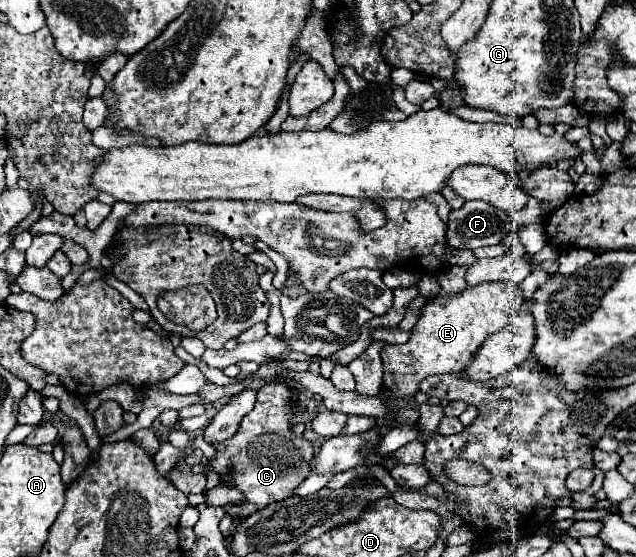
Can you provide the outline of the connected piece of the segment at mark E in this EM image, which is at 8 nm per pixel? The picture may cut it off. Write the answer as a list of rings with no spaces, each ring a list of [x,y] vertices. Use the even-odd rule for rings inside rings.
[[[510,281],[484,283],[474,289],[446,299],[430,301],[418,317],[412,337],[404,345],[384,345],[380,351],[384,363],[384,385],[380,395],[392,397],[414,397],[420,391],[420,383],[430,375],[460,373],[464,365],[476,357],[476,349],[520,311],[524,297],[520,285]]]

